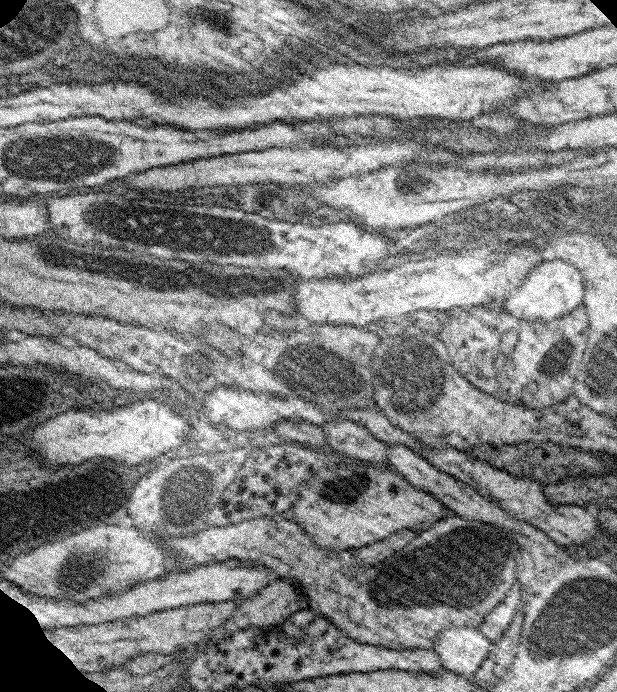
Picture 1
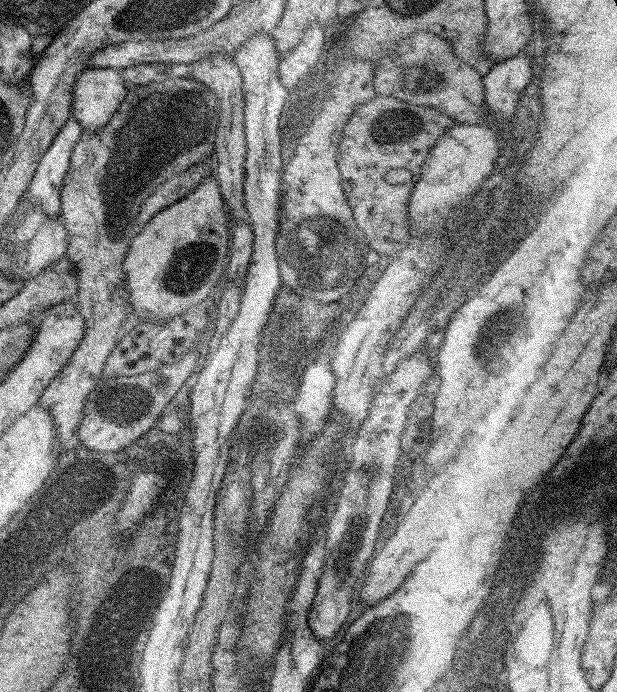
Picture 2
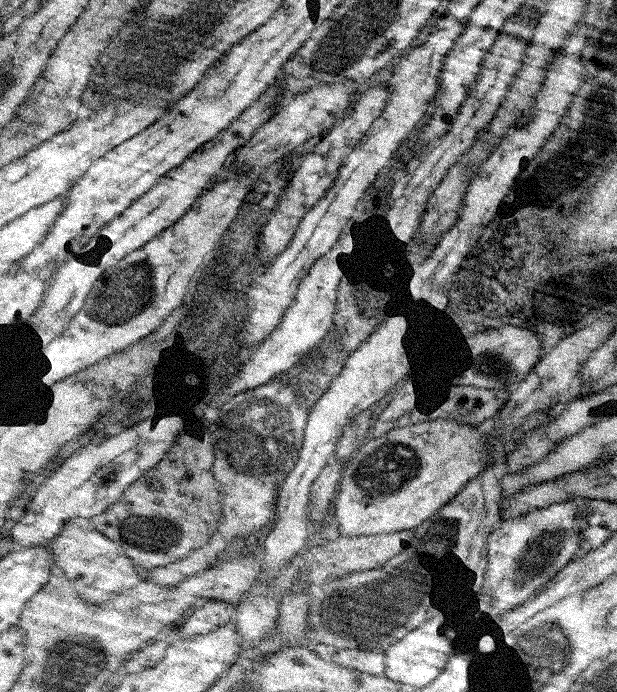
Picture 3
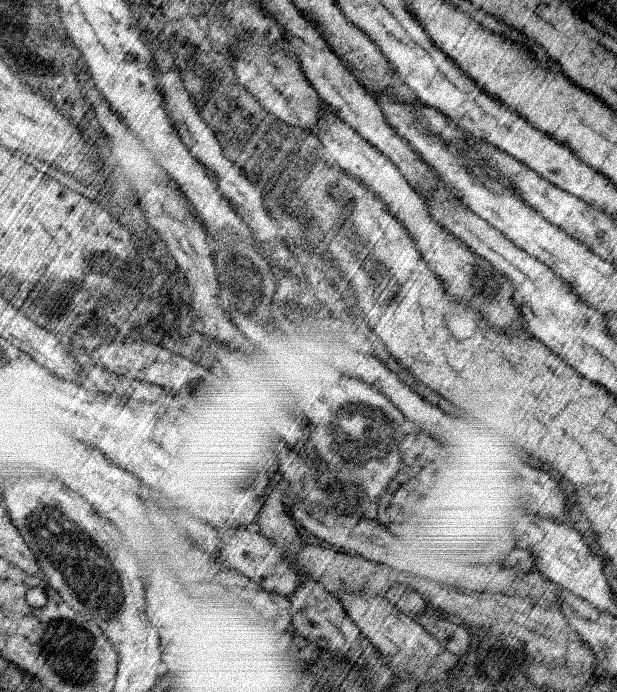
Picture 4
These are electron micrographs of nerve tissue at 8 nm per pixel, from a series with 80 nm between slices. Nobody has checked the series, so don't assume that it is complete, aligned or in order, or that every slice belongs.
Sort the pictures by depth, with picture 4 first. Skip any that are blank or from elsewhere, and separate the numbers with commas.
4, 3, 2, 1

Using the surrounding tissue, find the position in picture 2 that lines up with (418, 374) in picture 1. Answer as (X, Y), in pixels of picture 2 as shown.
(327, 246)

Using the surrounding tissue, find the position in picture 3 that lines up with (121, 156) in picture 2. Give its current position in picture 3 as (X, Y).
(411, 599)

